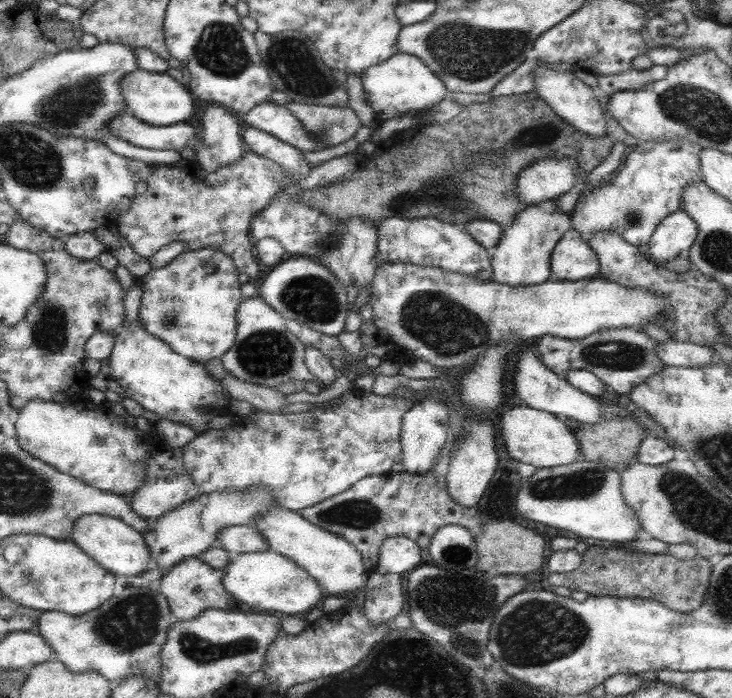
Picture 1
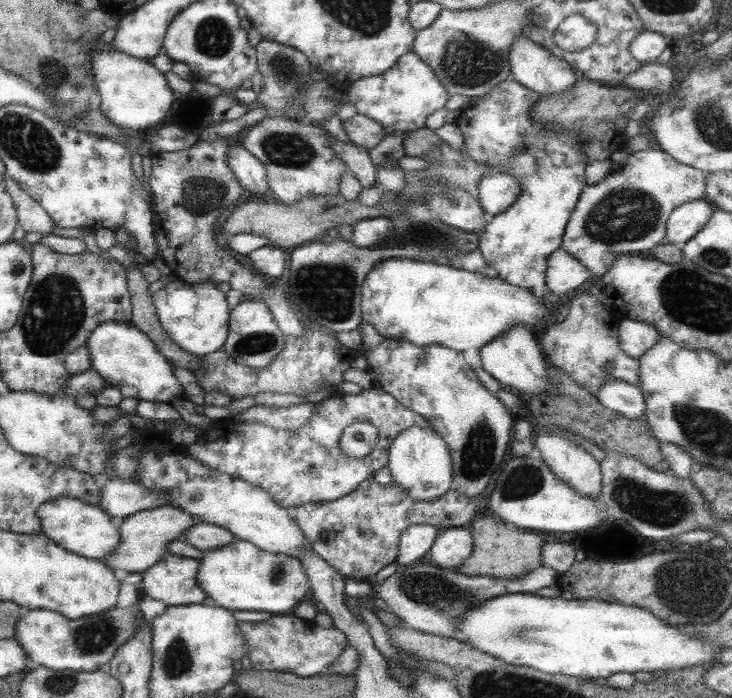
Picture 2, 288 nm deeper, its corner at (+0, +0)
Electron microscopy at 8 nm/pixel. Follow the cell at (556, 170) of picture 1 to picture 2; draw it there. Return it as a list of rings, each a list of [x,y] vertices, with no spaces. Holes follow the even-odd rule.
[[[489,170],[477,182],[477,196],[475,196],[483,208],[485,224],[489,224],[493,216],[507,210],[515,202],[515,198],[519,198],[519,192],[521,184],[517,178],[513,178],[511,174]]]

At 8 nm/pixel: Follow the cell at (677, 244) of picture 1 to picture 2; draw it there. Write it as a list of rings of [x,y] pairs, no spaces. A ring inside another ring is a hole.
[[[705,200],[685,202],[677,206],[665,224],[665,240],[669,246],[675,246],[677,250],[683,250],[685,242],[695,238],[695,234],[703,228],[703,224],[709,222],[711,214],[715,212],[715,206]]]

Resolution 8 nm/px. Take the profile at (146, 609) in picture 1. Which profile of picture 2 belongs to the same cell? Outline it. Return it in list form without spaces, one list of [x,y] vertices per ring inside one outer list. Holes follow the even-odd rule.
[[[139,604],[129,608],[111,608],[101,614],[83,616],[79,620],[67,620],[65,616],[51,610],[25,610],[15,624],[15,640],[27,656],[27,662],[39,664],[51,672],[95,672],[105,670],[105,664],[115,656],[119,646],[133,638],[137,628],[143,624]]]

